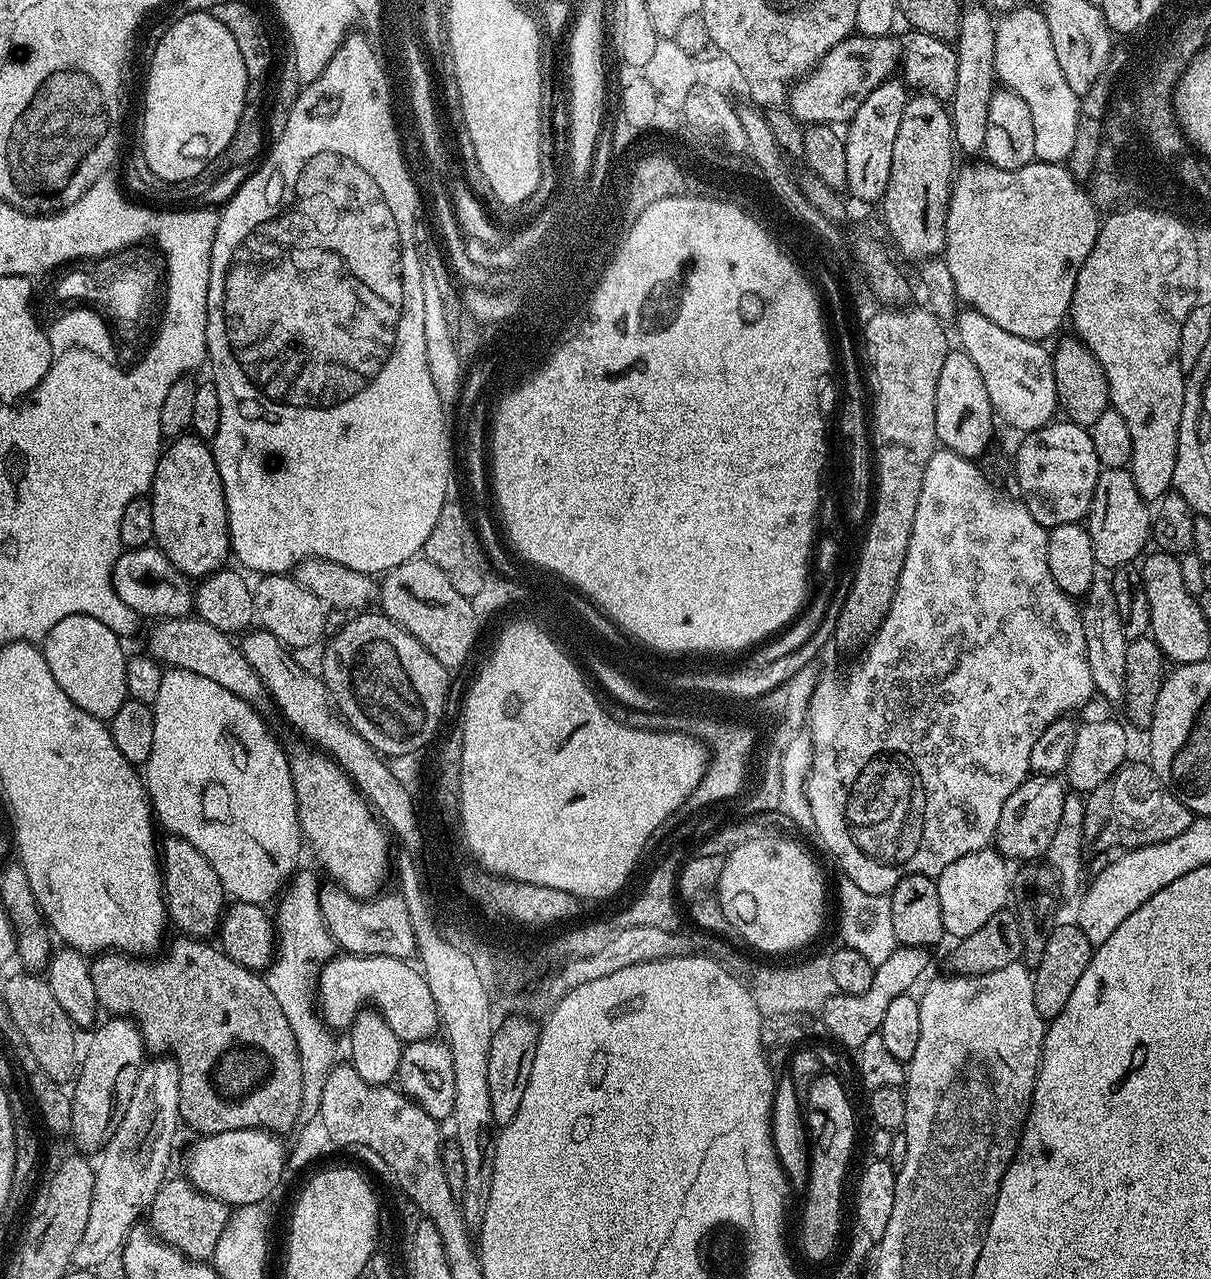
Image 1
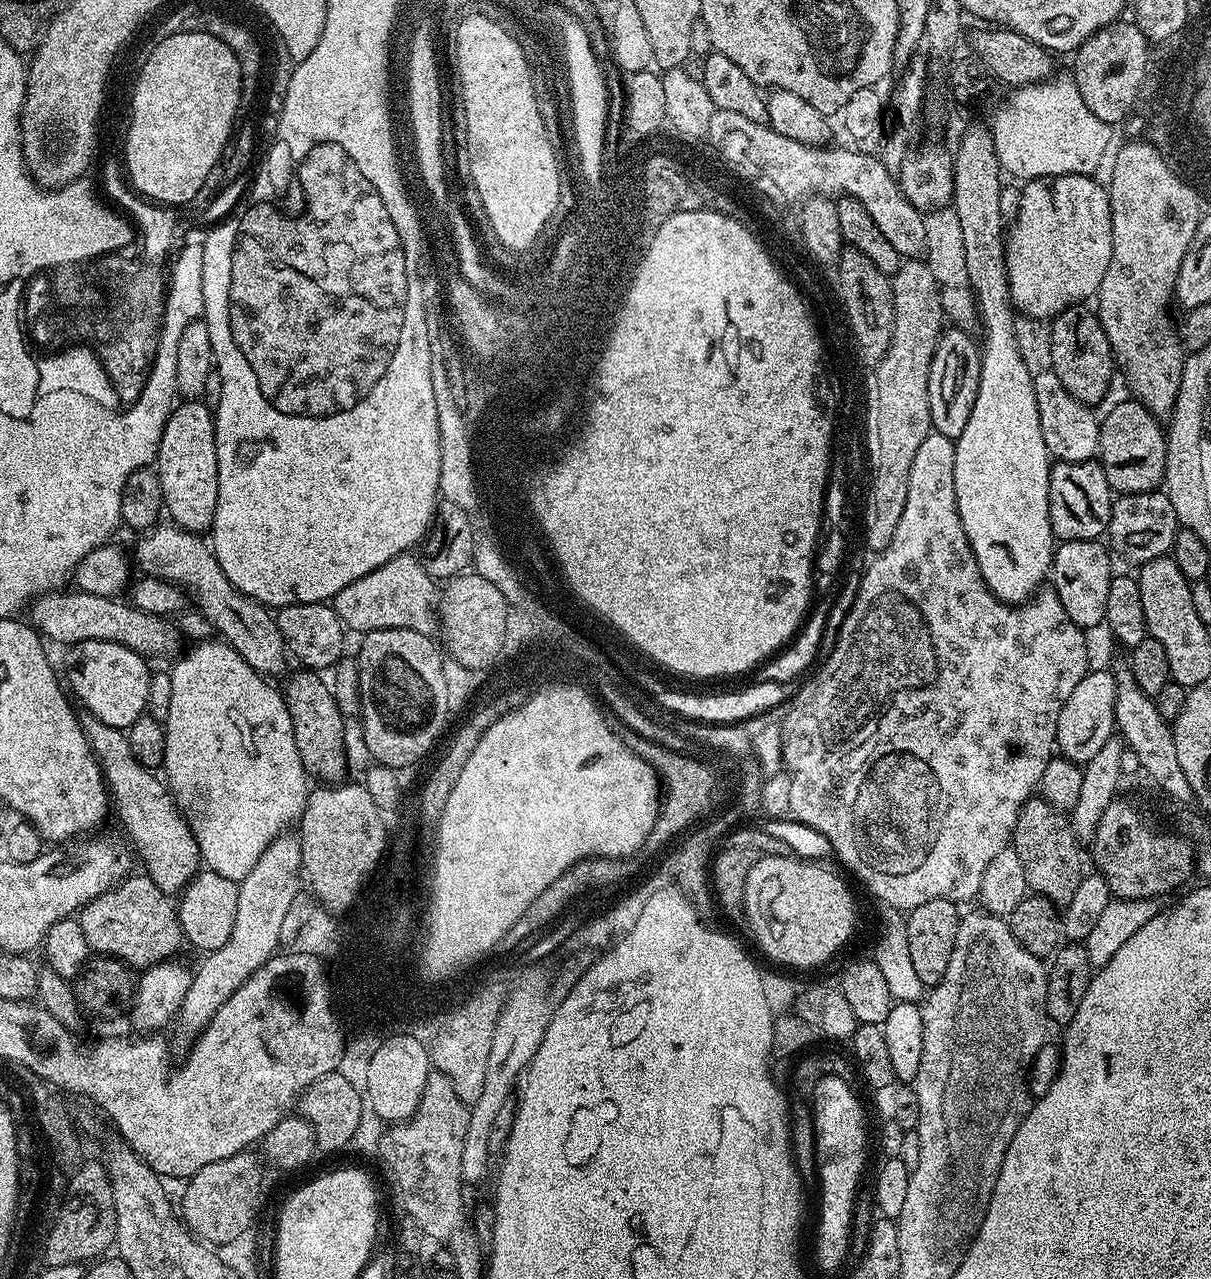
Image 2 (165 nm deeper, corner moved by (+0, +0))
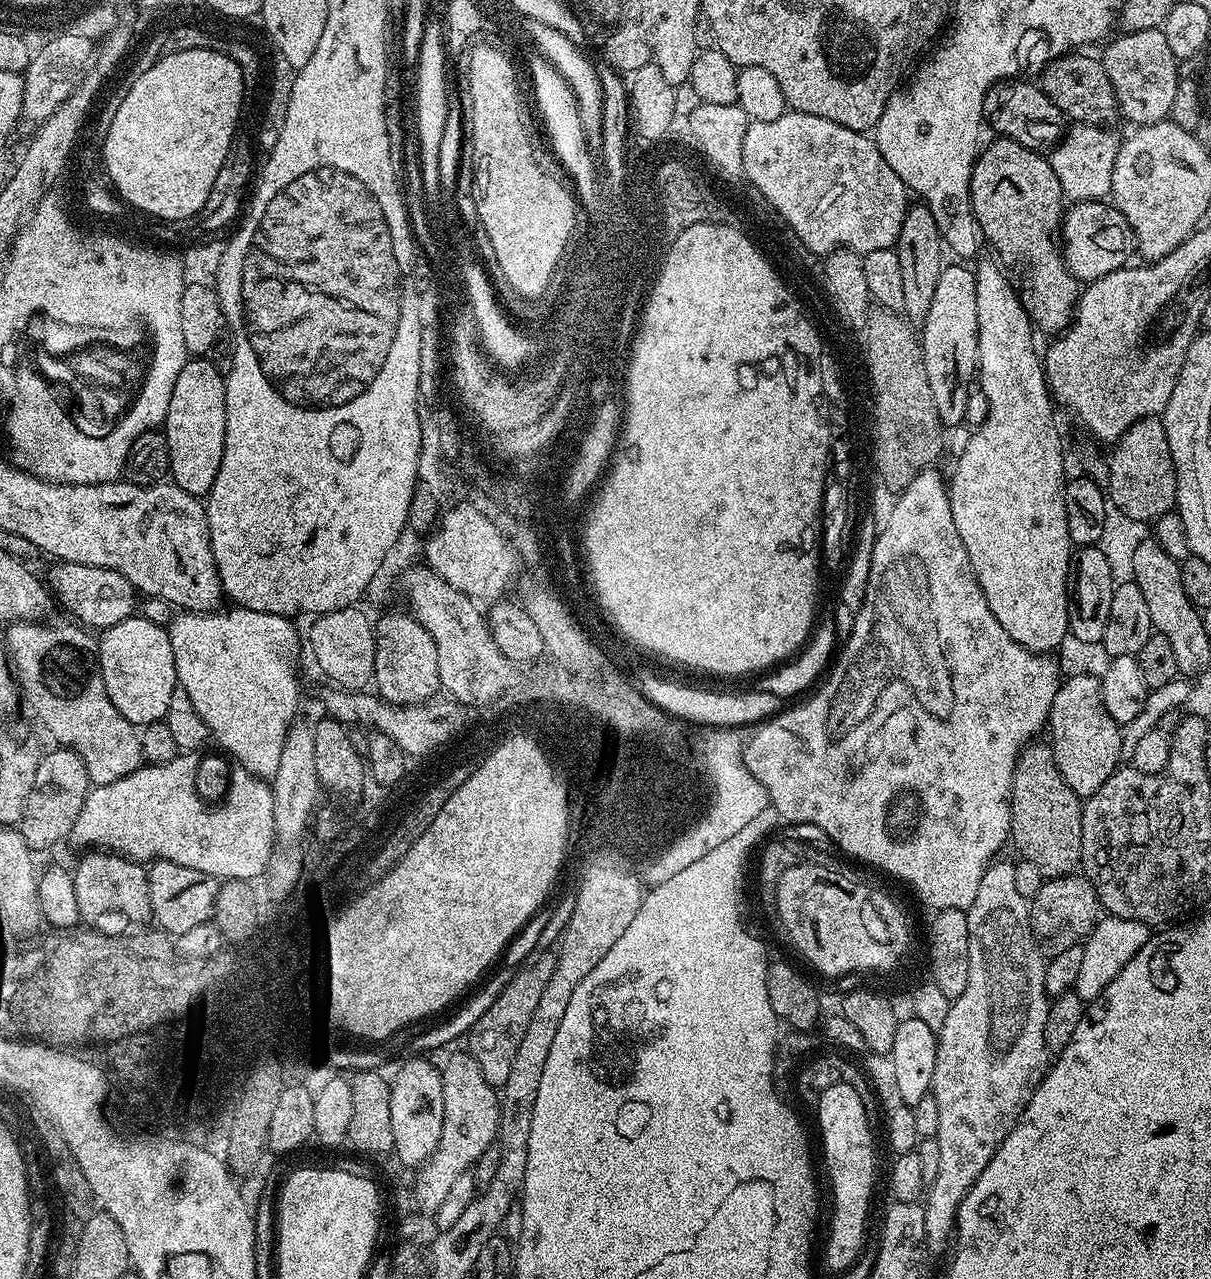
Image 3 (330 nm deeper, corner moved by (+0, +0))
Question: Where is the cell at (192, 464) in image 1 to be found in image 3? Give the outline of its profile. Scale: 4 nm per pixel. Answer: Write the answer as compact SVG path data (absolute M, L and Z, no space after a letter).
M190 358L184 363L178 374L178 382L174 382L174 394L170 394L170 410L166 410L166 418L162 425L170 450L168 471L171 483L177 484L182 490L186 490L186 494L197 498L207 497L209 490L214 486L214 478L218 478L226 442L226 376L210 361L208 358Z

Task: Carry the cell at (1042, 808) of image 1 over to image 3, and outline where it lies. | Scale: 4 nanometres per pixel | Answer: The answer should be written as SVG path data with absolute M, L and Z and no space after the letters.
M1077 671L1072 675L1061 683L1058 694L1054 694L1054 706L1050 706L1047 727L1052 728L1050 743L1054 762L1058 762L1062 778L1066 778L1066 786L1070 786L1076 796L1087 798L1095 794L1106 778L1115 774L1121 763L1121 725L1104 711L1100 676L1086 671Z

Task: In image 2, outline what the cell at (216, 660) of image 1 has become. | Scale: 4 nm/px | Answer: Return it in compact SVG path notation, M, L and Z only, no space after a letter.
M57 590L45 592L31 601L32 617L30 623L41 637L53 640L56 644L71 646L87 640L109 640L118 642L134 650L139 656L168 656L176 648L178 633L165 617L151 616L142 610L133 608L131 603L110 596L99 597L85 591Z

